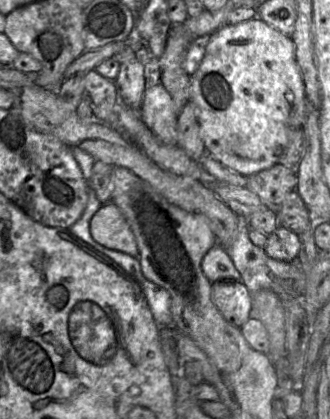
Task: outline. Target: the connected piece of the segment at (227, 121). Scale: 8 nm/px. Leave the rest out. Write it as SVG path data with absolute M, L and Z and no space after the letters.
M259 17L252 20L243 21L238 24L226 24L209 36L205 56L201 61L197 71L190 79L190 102L193 104L200 125L200 134L203 140L206 153L227 166L229 169L240 173L243 176L250 176L262 170L271 168L279 163L284 156L291 134L298 128L304 126L305 115L305 86L301 71L296 61L295 44L290 36L269 26Z

